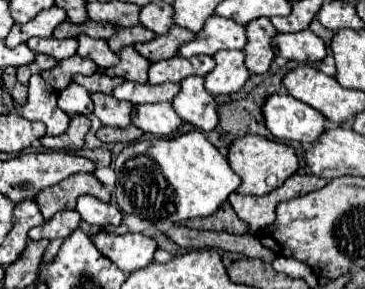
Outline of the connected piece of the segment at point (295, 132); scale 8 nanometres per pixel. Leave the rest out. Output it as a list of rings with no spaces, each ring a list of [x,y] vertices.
[[[272,93],[262,105],[266,129],[282,141],[310,145],[326,129],[326,119],[288,93]]]

